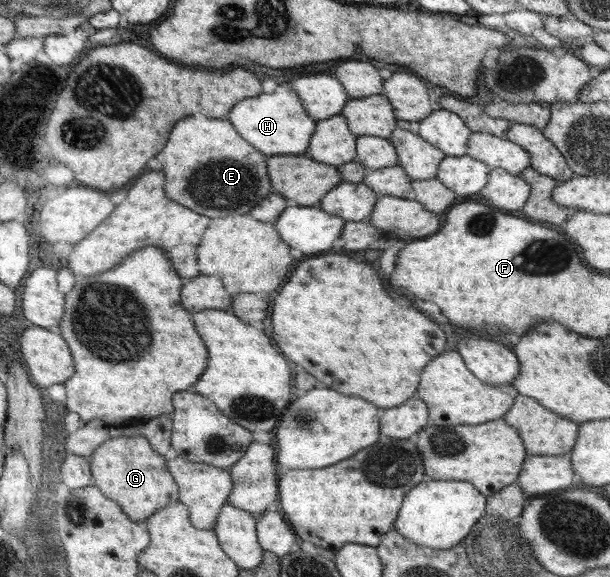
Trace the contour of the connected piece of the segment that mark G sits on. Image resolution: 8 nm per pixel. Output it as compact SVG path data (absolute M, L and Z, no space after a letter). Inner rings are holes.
M123 436L108 439L95 449L95 453L91 455L89 461L91 461L91 476L95 480L95 487L102 490L107 497L114 498L122 506L126 515L135 522L146 522L159 509L166 508L171 500L178 500L180 487L175 482L174 475L171 474L168 462L163 455L157 453L146 437Z

